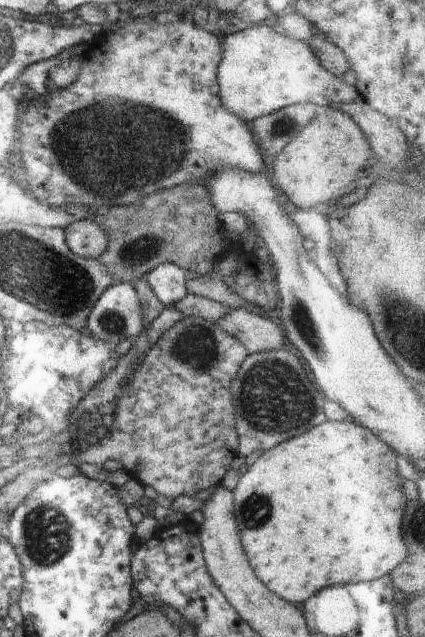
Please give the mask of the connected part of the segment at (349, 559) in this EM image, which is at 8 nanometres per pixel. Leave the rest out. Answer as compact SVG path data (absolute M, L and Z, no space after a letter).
M328 421L322 425L314 427L310 433L302 437L292 437L284 443L279 443L272 447L270 451L264 451L250 467L248 471L238 479L236 488L233 490L234 496L234 519L236 527L240 533L240 543L246 551L248 561L253 566L253 571L257 577L278 597L290 603L304 603L312 595L318 594L330 586L340 586L344 583L368 582L380 579L384 575L389 575L390 571L402 563L408 555L409 546L402 539L402 518L404 517L404 507L406 507L406 492L402 487L404 479L398 475L398 465L392 449L381 439L378 439L369 429L356 425L352 421Z

